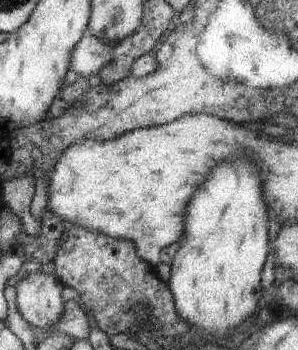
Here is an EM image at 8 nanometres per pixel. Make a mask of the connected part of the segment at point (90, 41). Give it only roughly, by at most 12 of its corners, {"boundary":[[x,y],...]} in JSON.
{"boundary":[[90,33],[73,47],[70,69],[85,78],[112,61],[111,46]]}

